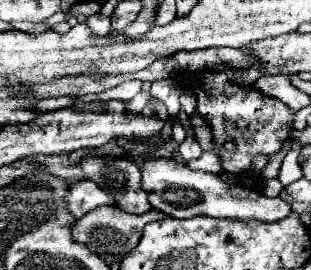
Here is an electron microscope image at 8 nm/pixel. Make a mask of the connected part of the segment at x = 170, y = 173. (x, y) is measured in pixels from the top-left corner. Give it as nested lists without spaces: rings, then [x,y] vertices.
[[[146,156],[142,162],[142,190],[146,192],[166,192],[166,190],[184,190],[190,202],[182,202],[180,206],[192,206],[196,208],[196,214],[206,214],[214,218],[238,218],[238,220],[258,220],[258,222],[276,222],[280,218],[286,218],[292,210],[290,206],[280,198],[268,198],[258,190],[250,190],[238,184],[228,184],[220,180],[216,174],[208,172],[194,172],[186,164],[170,158],[170,156]]]

